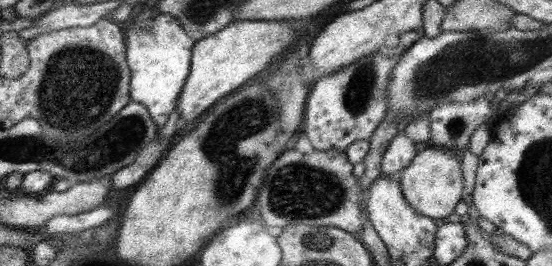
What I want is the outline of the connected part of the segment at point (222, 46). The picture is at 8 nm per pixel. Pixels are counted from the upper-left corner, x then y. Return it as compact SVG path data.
M235 20L219 32L195 41L191 50L190 71L176 104L181 112L179 119L185 125L193 122L209 106L213 107L219 98L253 80L259 72L267 70L295 42L296 37L297 31L285 22Z

